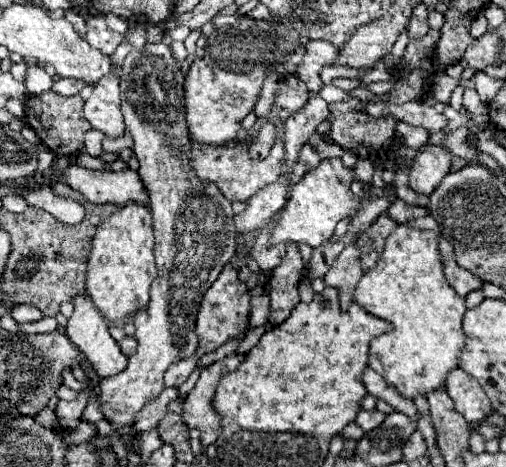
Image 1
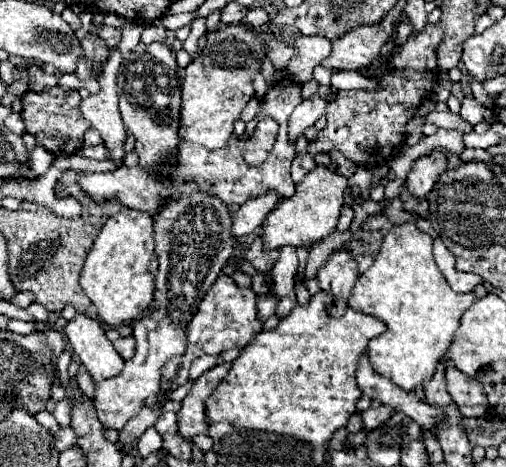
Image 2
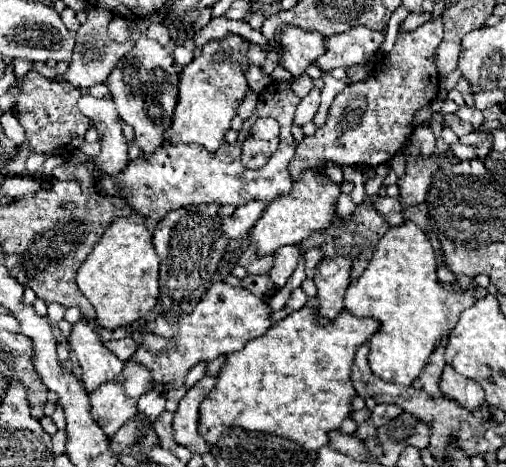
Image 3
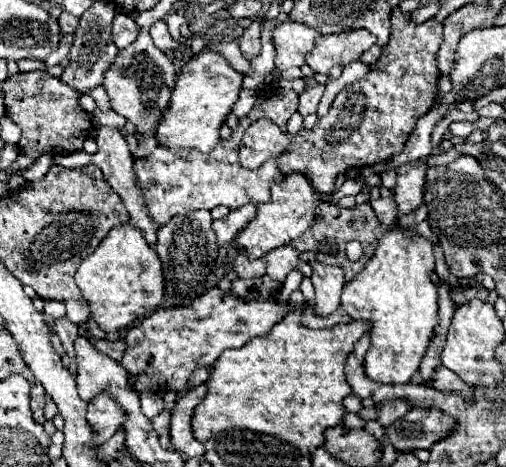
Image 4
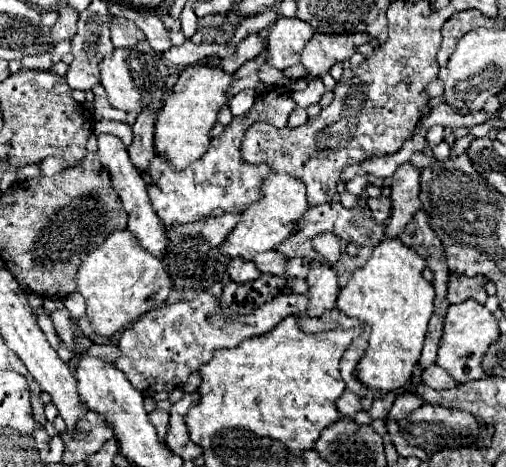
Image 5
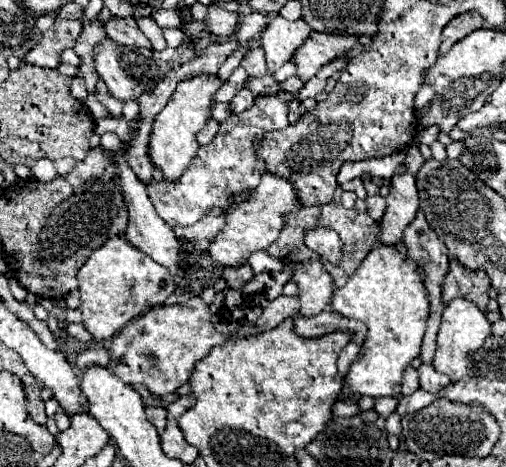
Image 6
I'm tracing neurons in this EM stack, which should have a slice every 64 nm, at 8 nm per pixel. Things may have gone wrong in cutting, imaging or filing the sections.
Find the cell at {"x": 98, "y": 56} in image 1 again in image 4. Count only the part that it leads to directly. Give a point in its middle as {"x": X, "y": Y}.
{"x": 6, "y": 27}

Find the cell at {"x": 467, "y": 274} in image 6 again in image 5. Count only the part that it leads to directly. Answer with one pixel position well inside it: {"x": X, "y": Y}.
{"x": 460, "y": 288}

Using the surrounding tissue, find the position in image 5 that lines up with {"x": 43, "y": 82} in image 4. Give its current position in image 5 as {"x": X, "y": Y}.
{"x": 43, "y": 82}

